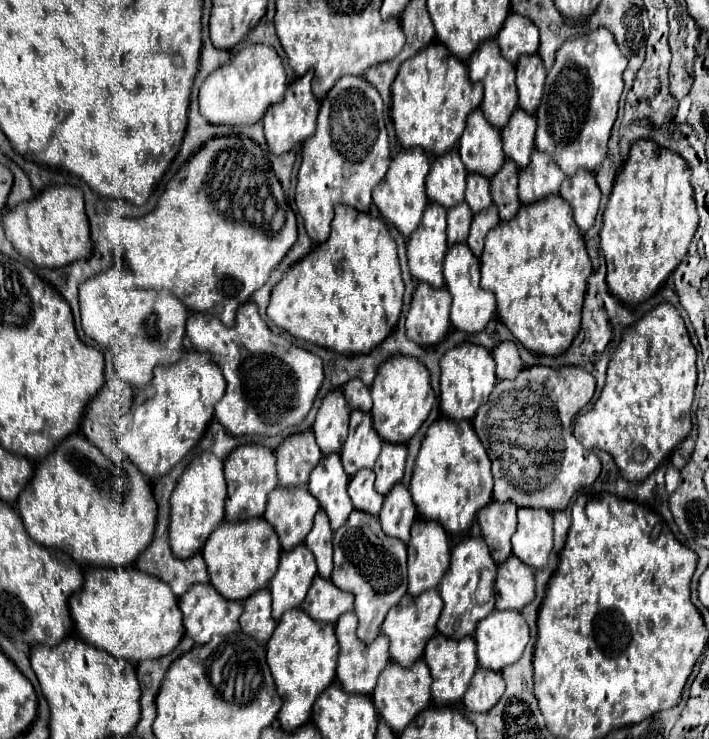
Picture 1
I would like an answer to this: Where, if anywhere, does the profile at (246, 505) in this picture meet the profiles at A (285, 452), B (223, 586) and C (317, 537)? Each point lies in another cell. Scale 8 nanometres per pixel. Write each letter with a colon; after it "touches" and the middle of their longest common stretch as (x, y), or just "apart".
A: touches (275, 467)
B: touches (242, 521)
C: apart

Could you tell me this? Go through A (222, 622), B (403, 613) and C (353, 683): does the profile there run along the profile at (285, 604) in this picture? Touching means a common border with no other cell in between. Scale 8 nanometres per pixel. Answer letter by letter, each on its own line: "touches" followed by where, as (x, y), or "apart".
A: apart
B: apart
C: apart

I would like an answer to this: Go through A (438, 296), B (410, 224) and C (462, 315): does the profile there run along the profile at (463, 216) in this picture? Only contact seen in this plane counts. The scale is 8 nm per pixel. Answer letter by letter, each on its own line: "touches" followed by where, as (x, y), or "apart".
A: apart
B: apart
C: touches (456, 243)

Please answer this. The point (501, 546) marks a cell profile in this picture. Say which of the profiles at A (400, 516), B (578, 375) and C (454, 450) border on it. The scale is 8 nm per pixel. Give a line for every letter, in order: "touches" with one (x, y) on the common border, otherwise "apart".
A: apart
B: touches (506, 501)
C: touches (482, 508)

